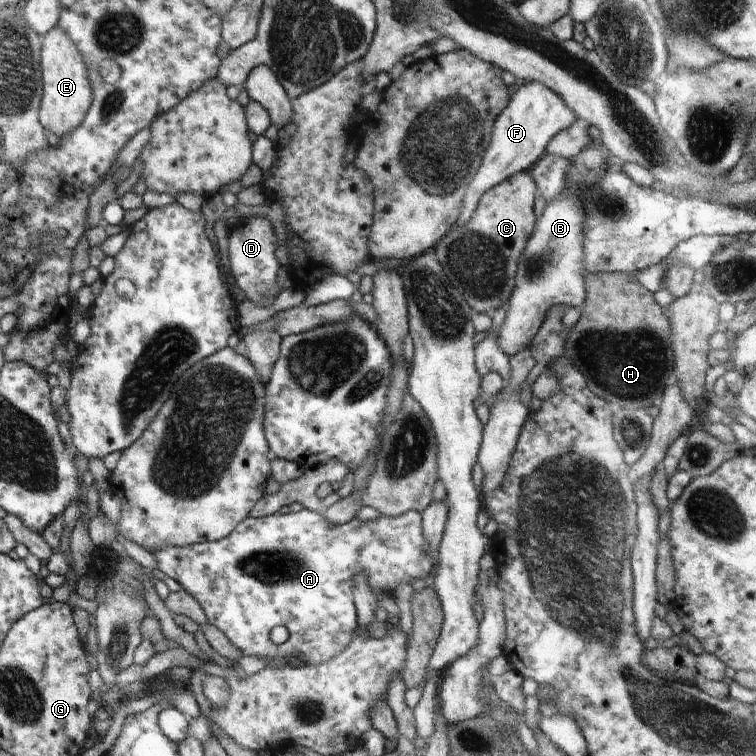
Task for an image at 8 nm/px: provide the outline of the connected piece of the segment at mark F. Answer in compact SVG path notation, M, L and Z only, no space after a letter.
M531 81L513 90L511 100L493 125L491 140L477 174L469 183L459 220L451 227L455 229L467 224L480 198L490 188L501 184L510 176L530 171L533 165L546 154L547 145L556 134L579 122L577 115L564 103L556 91L540 82Z

